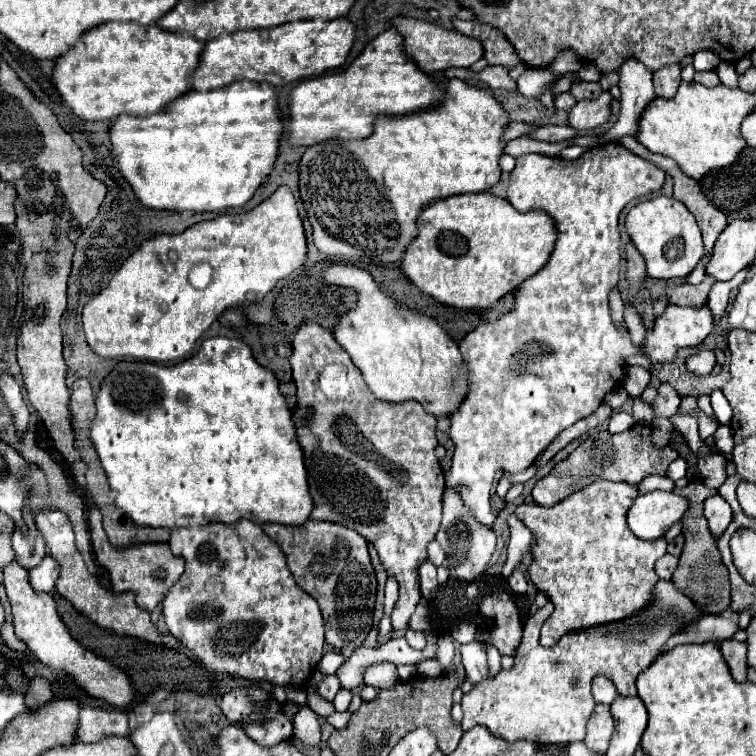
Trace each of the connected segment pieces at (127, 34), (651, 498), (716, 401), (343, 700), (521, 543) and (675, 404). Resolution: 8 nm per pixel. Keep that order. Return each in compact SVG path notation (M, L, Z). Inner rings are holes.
M105 22L89 32L83 32L75 46L71 46L65 54L55 60L53 66L53 84L63 98L63 102L73 110L81 120L115 120L121 114L129 116L147 116L161 110L173 98L185 94L189 90L187 78L189 72L197 66L203 42L171 34L155 26L155 30L141 24L121 24L121 22Z
M653 490L649 494L637 496L627 512L629 530L641 540L657 540L683 518L687 500L663 490Z
M715 390L715 392L711 394L711 406L713 406L713 412L715 412L719 424L729 424L733 412L731 412L731 406L729 406L729 402L727 402L727 398L723 396L721 390Z
M341 688L341 690L337 692L335 700L333 700L335 710L337 710L337 712L347 710L347 708L349 708L349 704L351 704L351 698L353 698L353 690L345 690L345 688Z
M511 514L507 519L509 526L509 543L507 548L507 561L502 569L502 575L509 578L516 565L521 563L523 555L532 550L535 544L535 534L531 532L515 515Z
M661 384L658 388L658 395L653 401L654 417L671 416L677 412L680 404L681 394L669 384Z

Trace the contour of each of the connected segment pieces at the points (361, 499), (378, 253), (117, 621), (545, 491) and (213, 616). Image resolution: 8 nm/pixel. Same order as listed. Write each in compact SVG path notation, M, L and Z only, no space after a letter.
M317 324L299 326L291 346L293 354L289 362L297 384L297 406L293 410L295 434L303 448L309 492L315 504L309 518L345 524L375 544L387 574L399 580L399 600L391 614L393 630L407 630L407 622L421 598L415 568L427 558L427 544L435 538L441 524L445 478L435 456L435 416L425 412L417 402L395 404L377 400L331 332Z
M459 78L447 80L443 90L445 98L423 112L377 116L369 138L353 142L327 140L307 148L299 162L299 196L319 252L391 264L403 258L407 244L417 234L415 220L427 202L455 194L485 192L499 182L499 156L505 148L501 134L509 124L507 112L487 90L467 86Z
M59 510L41 512L41 514L37 514L35 522L37 522L39 532L43 534L43 540L47 544L49 554L53 556L53 560L61 568L61 574L59 574L59 580L57 580L57 592L65 600L69 600L75 606L75 610L79 610L81 614L85 614L97 626L113 630L115 634L141 638L141 640L147 640L151 644L169 642L169 638L163 636L163 634L159 634L157 628L151 624L151 618L147 616L147 612L137 606L135 596L131 592L123 592L123 594L109 592L103 586L99 586L99 582L95 580L95 576L89 574L89 570L83 564L83 558L81 558L79 550L75 548L75 536L73 536L73 530L71 530L71 522L69 522L69 518L63 512L59 512Z
M635 424L631 430L621 434L611 434L609 430L599 430L591 434L585 442L577 446L575 452L571 452L563 462L555 464L553 470L537 480L531 496L541 506L553 506L573 492L585 488L587 484L595 480L611 480L611 482L627 482L627 484L639 484L645 476L659 474L663 476L667 472L667 466L677 458L679 454L673 448L653 448L651 444L651 426L639 426Z
M239 520L235 524L213 522L195 528L173 528L169 546L175 556L185 558L185 572L163 600L163 618L171 636L195 652L215 674L227 672L249 680L303 686L306 674L312 674L315 662L321 660L324 620L317 602L295 584L281 548L265 536L261 526Z

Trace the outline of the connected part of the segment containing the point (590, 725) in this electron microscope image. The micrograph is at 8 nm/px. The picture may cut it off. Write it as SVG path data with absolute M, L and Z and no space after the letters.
M597 704L589 722L587 722L587 736L585 736L585 744L599 754L607 752L611 734L613 734L613 716L607 704Z

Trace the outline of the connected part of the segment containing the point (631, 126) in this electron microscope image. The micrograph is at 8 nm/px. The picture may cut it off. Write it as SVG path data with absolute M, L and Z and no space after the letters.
M627 58L617 70L619 74L619 88L621 88L621 114L617 122L605 132L597 136L597 144L605 144L609 140L619 140L627 134L633 136L637 126L637 116L641 116L641 108L649 100L655 98L653 92L653 72L645 68L637 58Z

